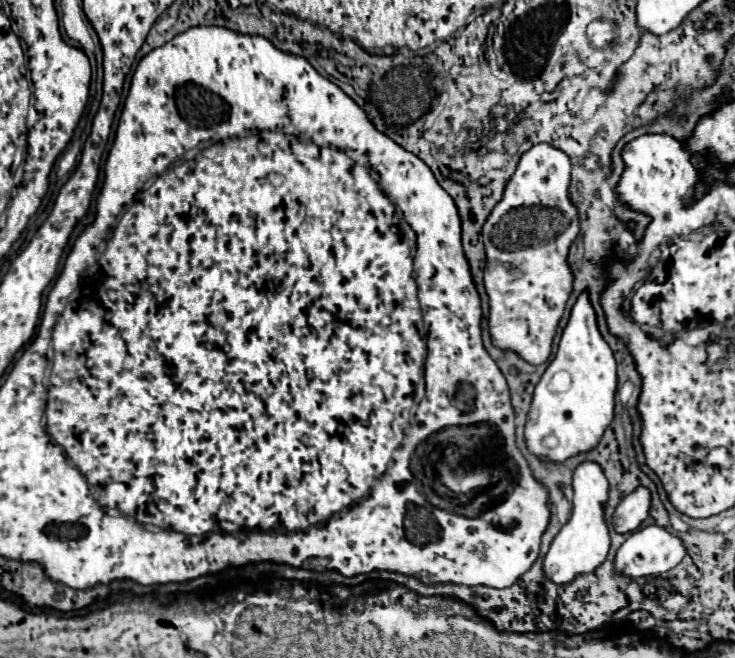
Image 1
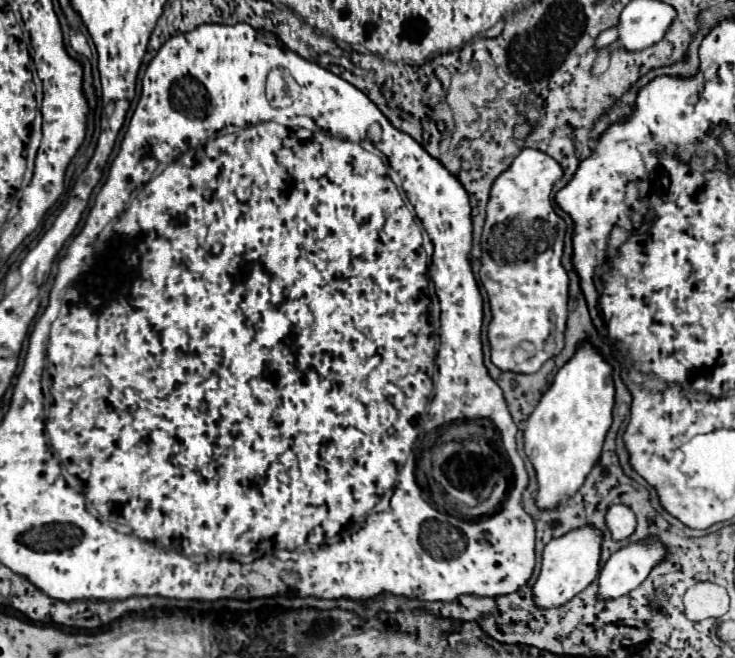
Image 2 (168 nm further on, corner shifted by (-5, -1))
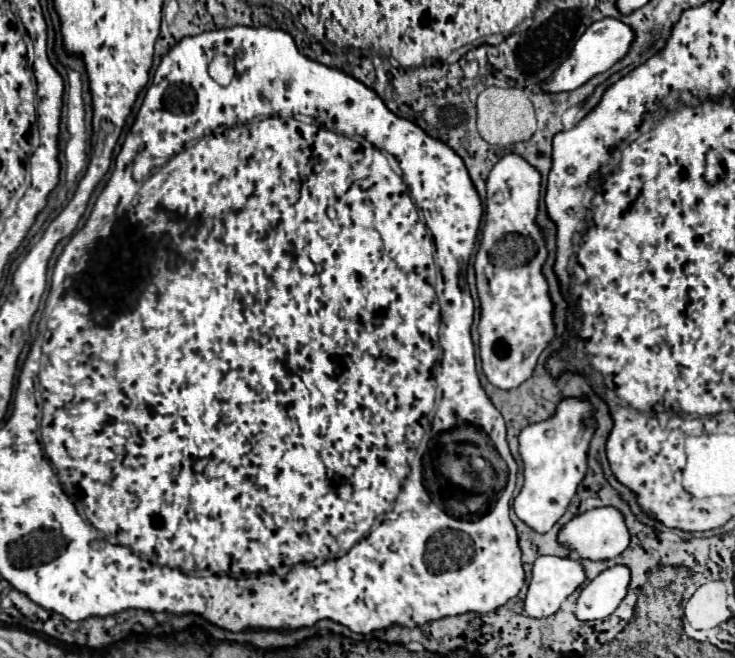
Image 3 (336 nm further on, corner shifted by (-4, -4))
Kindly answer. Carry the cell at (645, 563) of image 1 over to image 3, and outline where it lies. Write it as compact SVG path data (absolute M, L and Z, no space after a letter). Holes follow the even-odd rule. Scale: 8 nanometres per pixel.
M614 566L600 572L592 582L584 586L574 606L574 614L578 620L604 620L610 616L622 598L626 596L626 588L630 582L630 570L626 566Z

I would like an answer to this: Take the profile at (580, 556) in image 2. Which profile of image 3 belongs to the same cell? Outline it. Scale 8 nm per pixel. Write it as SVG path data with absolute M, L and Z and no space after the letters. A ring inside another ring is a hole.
M540 556L532 566L532 578L524 600L530 618L546 618L586 580L578 560Z

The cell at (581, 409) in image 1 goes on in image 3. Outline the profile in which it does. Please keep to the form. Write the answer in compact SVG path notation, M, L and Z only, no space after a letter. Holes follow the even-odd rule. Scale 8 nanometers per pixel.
M566 398L560 402L556 414L550 420L526 426L520 432L518 452L524 464L524 484L514 498L514 512L534 532L548 532L576 494L580 482L586 476L586 452L594 428L596 424L592 420L592 406L576 398Z

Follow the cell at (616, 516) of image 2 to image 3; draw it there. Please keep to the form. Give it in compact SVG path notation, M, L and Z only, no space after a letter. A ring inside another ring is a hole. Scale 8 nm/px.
M594 508L566 522L558 532L558 542L568 550L576 552L580 558L596 562L596 560L608 560L620 556L630 544L630 534L624 524L624 516L616 508Z

